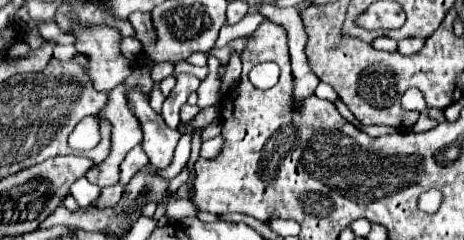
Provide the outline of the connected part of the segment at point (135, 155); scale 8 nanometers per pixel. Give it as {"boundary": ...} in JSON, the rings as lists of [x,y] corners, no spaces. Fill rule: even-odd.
{"boundary":[[[141,145],[134,147],[125,157],[120,169],[120,185],[126,187],[128,181],[132,179],[134,173],[138,173],[142,167],[148,165],[149,159],[144,153]]]}

